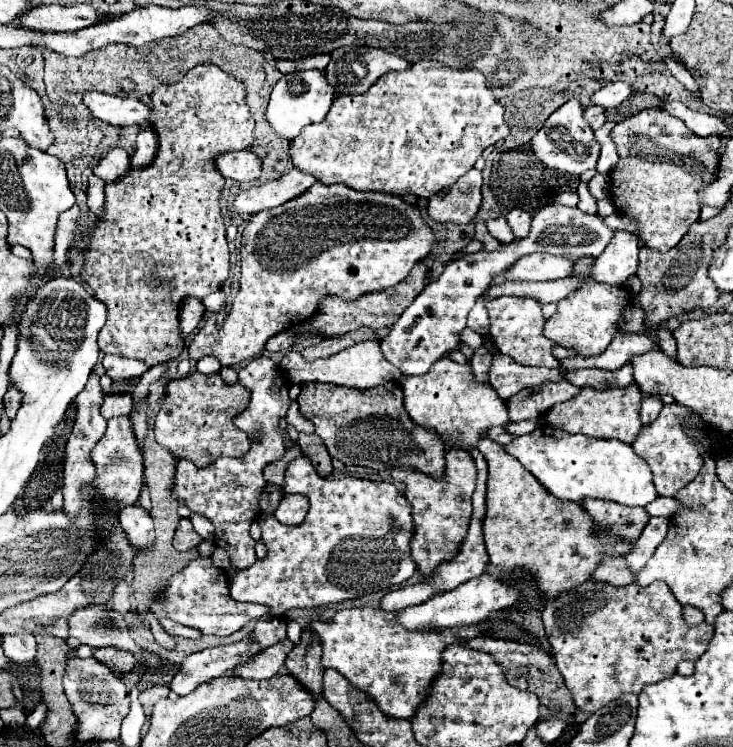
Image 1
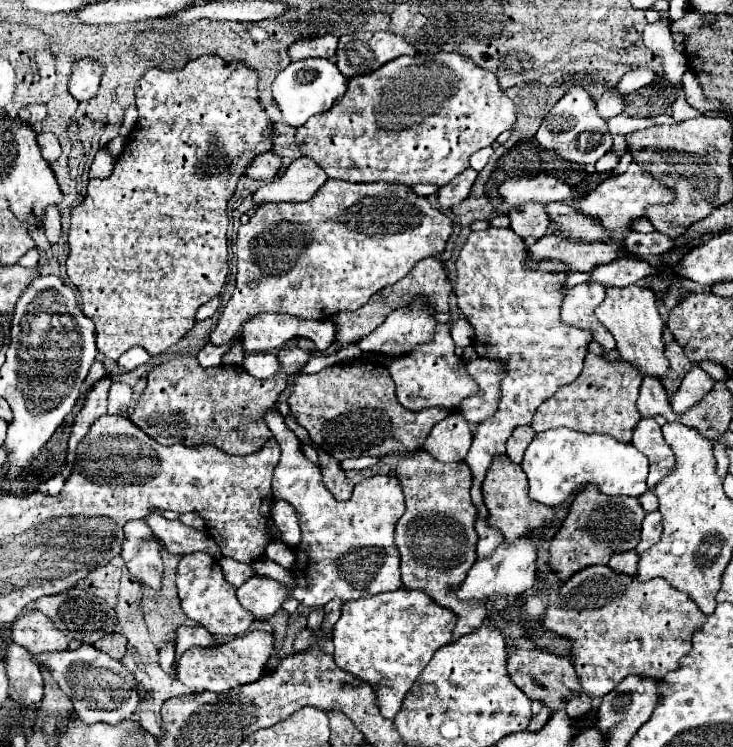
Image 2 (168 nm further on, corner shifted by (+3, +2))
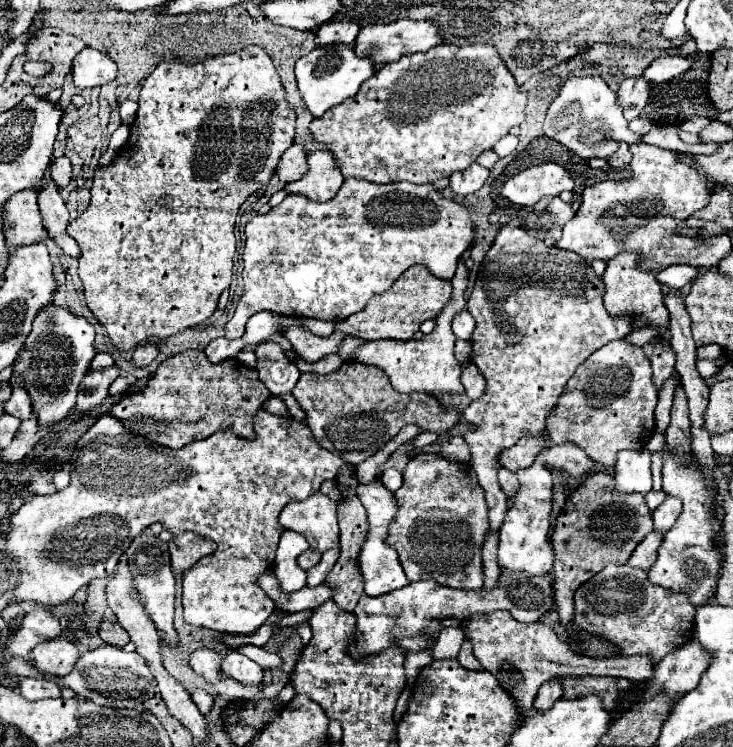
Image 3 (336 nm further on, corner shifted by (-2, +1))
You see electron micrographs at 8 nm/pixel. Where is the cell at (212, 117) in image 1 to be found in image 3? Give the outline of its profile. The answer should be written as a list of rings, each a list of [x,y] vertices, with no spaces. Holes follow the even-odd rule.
[[[246,46],[244,50],[236,54],[212,56],[196,64],[186,64],[180,60],[164,60],[146,78],[140,90],[140,108],[138,108],[134,124],[130,126],[130,138],[118,150],[112,164],[96,168],[90,206],[82,212],[82,216],[78,216],[66,228],[66,232],[78,242],[82,250],[82,256],[78,260],[80,262],[78,274],[84,284],[86,304],[96,316],[96,320],[108,330],[108,336],[112,338],[112,344],[118,350],[126,352],[126,350],[134,350],[140,344],[166,340],[172,334],[178,334],[178,332],[184,332],[186,328],[194,328],[202,324],[214,314],[218,306],[218,296],[232,282],[232,264],[234,264],[232,256],[236,254],[234,220],[236,220],[238,208],[244,204],[244,200],[250,194],[258,192],[262,186],[270,182],[270,178],[276,172],[280,156],[292,146],[294,132],[296,132],[294,128],[296,128],[296,112],[292,112],[292,106],[284,98],[284,86],[280,84],[280,76],[268,52],[264,52],[264,48],[260,46]]]

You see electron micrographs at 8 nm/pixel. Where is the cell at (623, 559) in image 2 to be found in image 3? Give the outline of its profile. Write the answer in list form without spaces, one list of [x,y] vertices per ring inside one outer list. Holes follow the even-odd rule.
[[[650,532],[650,534],[636,546],[636,550],[632,552],[628,564],[630,564],[630,566],[636,566],[636,568],[644,568],[644,570],[652,568],[652,564],[656,562],[656,556],[658,556],[658,546],[662,544],[662,540],[664,540],[664,534],[660,534],[660,532]]]

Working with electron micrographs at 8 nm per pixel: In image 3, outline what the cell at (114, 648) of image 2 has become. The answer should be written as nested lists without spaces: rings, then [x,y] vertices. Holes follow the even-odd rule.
[[[108,610],[108,616],[102,620],[100,624],[100,638],[106,642],[106,644],[112,644],[112,646],[118,646],[122,648],[130,638],[128,638],[128,632],[118,624],[116,616]]]

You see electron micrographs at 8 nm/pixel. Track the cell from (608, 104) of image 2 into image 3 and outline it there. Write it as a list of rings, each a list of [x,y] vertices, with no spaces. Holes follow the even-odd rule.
[[[644,74],[624,78],[618,90],[618,102],[624,108],[624,118],[634,120],[640,116],[650,98],[650,82]]]

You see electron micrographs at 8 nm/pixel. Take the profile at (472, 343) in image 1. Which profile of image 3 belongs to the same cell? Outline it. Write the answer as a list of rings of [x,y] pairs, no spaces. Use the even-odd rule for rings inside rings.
[[[462,310],[460,314],[456,314],[454,320],[452,320],[452,330],[454,330],[454,334],[458,338],[468,340],[472,336],[472,332],[474,332],[474,320],[472,320],[472,316],[466,310]]]

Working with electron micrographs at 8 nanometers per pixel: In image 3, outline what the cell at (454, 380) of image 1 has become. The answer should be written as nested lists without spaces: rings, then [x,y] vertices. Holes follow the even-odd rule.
[[[460,260],[456,276],[452,278],[452,290],[454,290],[452,300],[440,312],[440,316],[436,320],[438,324],[432,334],[426,334],[422,340],[412,338],[408,342],[398,342],[398,340],[388,340],[388,338],[366,342],[354,350],[350,360],[356,360],[360,364],[374,364],[374,366],[382,368],[386,372],[386,376],[390,378],[390,384],[400,394],[424,392],[424,394],[430,394],[436,398],[440,398],[442,394],[464,394],[464,386],[460,382],[460,364],[454,358],[456,336],[450,328],[450,322],[458,312],[462,312],[466,308],[466,300],[464,300],[466,288],[468,288],[468,270],[464,266],[464,260]]]

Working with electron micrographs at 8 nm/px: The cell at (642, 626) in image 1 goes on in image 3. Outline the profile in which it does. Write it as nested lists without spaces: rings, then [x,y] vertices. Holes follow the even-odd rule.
[[[606,564],[602,572],[576,590],[574,624],[620,646],[624,656],[650,654],[660,662],[670,650],[694,636],[694,612],[688,596],[652,584],[644,570],[628,564]]]

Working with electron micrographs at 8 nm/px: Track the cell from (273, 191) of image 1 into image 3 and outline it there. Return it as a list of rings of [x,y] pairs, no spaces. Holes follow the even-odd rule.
[[[328,148],[316,150],[308,156],[308,174],[300,178],[298,182],[286,184],[286,190],[290,194],[304,194],[314,202],[326,202],[336,196],[340,186],[344,184],[344,176]]]

